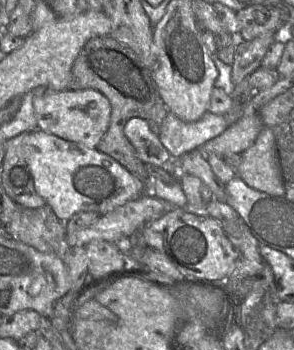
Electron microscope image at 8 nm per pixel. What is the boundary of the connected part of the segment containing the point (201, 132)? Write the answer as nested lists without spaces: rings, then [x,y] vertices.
[[[210,111],[195,122],[184,122],[169,112],[157,136],[170,153],[172,158],[169,163],[171,163],[218,137],[228,127],[225,116],[213,114]]]

